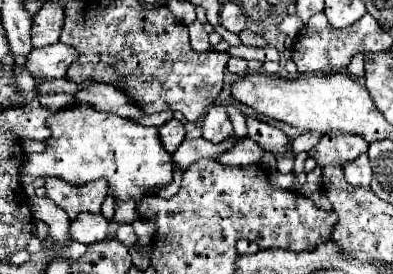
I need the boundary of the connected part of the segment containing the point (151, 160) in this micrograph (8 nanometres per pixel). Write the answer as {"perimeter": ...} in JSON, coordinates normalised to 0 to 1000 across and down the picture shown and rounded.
{"perimeter":[[[188,380],[122,431],[132,496],[107,562],[66,562],[51,613],[51,668],[81,672],[87,650],[148,642],[183,679],[214,679],[249,650],[275,664],[275,715],[290,730],[356,737],[366,708],[427,679],[438,664],[438,569],[407,518],[397,460],[361,460],[356,445],[260,409],[229,380]]]}

